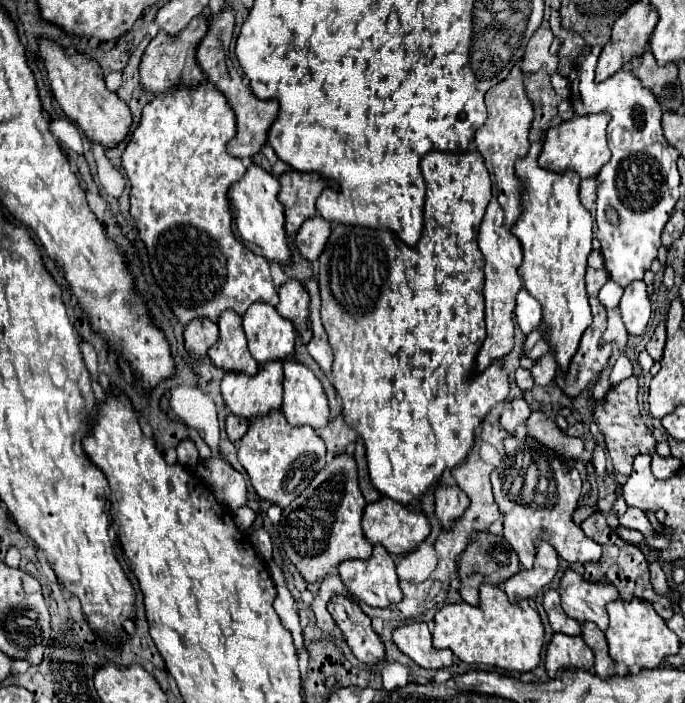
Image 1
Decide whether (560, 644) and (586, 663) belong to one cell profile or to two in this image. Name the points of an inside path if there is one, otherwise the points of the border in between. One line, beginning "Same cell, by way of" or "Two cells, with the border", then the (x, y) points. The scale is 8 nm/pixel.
Same cell, by way of (563, 643)

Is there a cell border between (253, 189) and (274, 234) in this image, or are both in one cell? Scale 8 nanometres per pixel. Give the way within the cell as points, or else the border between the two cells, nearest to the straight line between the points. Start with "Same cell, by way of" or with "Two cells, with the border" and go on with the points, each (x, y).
Same cell, by way of (271, 222)

